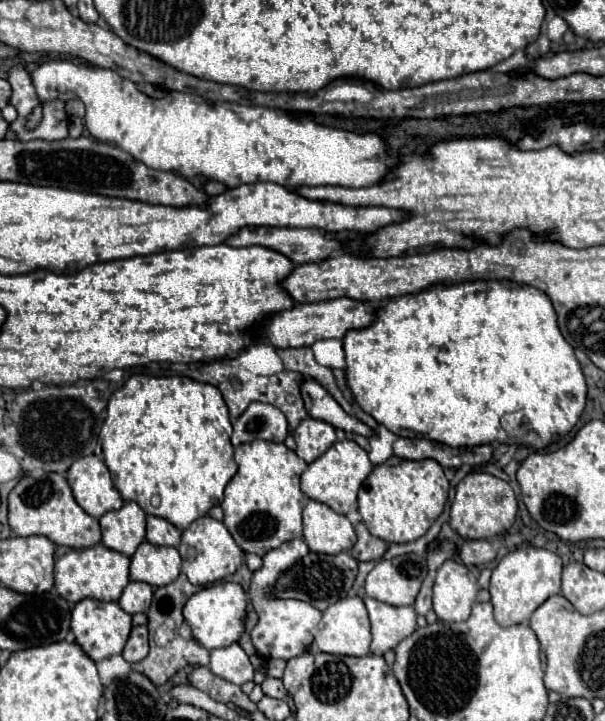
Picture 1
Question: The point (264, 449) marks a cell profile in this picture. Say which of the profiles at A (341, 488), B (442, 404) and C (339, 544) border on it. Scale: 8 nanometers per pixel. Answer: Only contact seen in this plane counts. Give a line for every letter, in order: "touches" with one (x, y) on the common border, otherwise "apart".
A: touches (300, 483)
B: apart
C: touches (302, 521)

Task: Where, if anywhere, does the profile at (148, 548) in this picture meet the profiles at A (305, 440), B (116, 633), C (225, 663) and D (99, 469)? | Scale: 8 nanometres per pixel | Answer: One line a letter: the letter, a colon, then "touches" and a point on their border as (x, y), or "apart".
A: apart
B: apart
C: apart
D: apart

